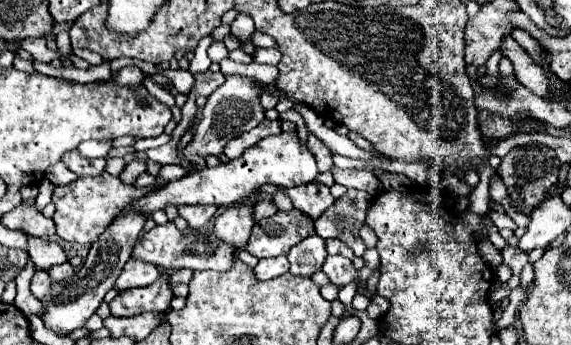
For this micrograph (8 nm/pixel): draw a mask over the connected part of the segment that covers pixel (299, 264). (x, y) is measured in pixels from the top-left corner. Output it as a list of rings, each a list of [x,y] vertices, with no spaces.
[[[318,236],[316,238],[304,238],[302,242],[298,242],[288,252],[290,274],[294,274],[294,276],[312,276],[314,272],[320,270],[326,256],[328,256],[328,252],[324,248],[322,238],[318,238]]]

